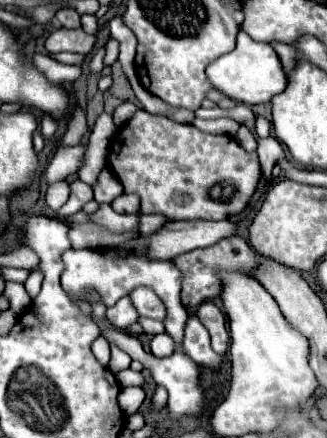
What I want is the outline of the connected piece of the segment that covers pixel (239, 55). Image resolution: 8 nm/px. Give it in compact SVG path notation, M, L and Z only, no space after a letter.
M242 29L238 31L236 49L222 55L222 57L218 57L206 69L206 75L208 75L208 79L212 81L212 85L218 91L222 91L228 97L232 97L234 101L240 101L240 103L246 103L246 105L266 103L274 95L278 95L278 93L282 93L286 89L286 75L282 71L282 63L280 63L276 51L272 49L272 45L262 43L262 41L254 41Z

